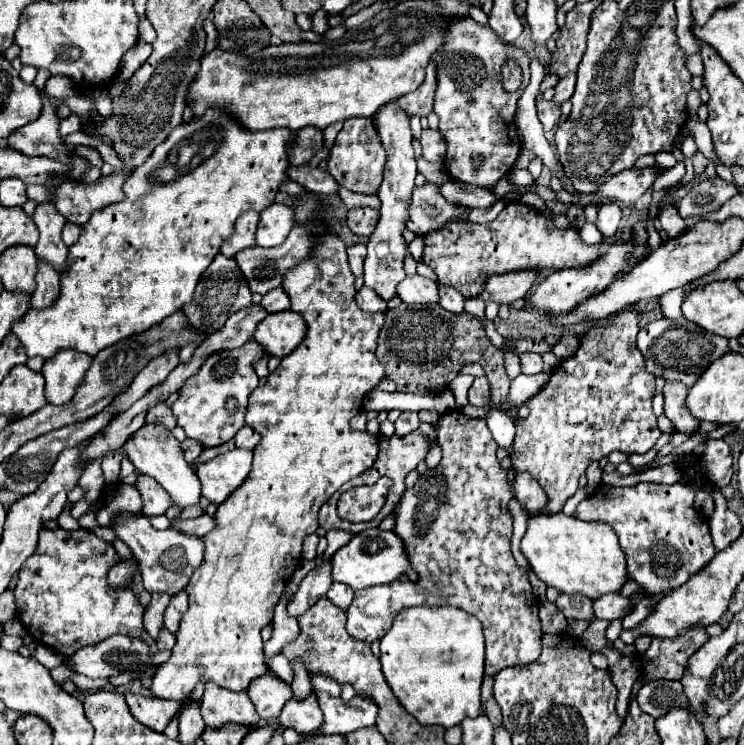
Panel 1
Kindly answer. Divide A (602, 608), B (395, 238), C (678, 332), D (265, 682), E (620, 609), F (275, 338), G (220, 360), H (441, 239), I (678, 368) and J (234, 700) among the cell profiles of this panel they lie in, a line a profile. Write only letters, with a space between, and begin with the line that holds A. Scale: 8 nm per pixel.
A E
B
C I
D
F
G
H
J

